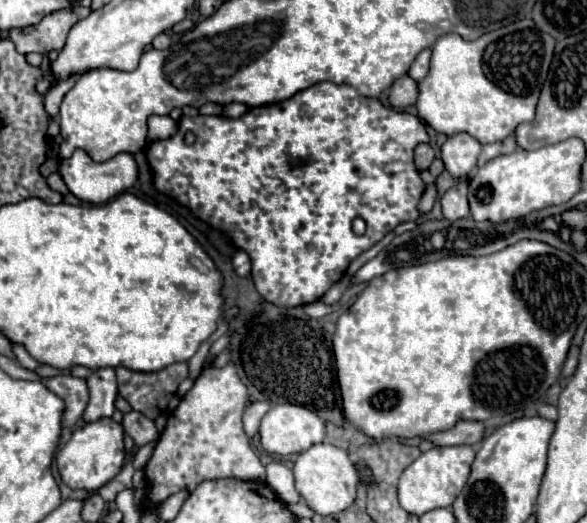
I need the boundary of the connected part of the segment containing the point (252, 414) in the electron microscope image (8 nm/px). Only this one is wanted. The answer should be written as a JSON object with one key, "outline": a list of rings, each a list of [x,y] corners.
{"outline":[[[251,402],[245,412],[243,412],[243,426],[245,426],[245,434],[249,438],[253,438],[259,432],[259,424],[261,418],[269,412],[271,402]]]}

